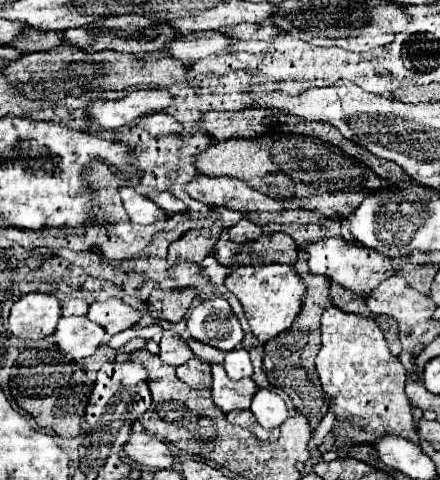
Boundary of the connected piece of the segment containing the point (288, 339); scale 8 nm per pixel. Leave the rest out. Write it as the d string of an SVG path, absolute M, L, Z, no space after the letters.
M301 275L301 279L307 285L307 297L305 297L303 309L295 317L295 321L291 323L291 327L287 331L279 333L275 339L265 343L263 371L273 387L283 389L291 397L295 409L299 409L307 417L307 421L311 425L311 433L315 433L317 425L321 423L321 419L329 411L329 397L323 393L317 371L315 371L315 357L317 357L317 351L321 347L321 329L319 329L321 321L319 321L319 317L321 317L323 309L331 307L333 303L331 303L331 295L329 295L331 281L327 277Z

